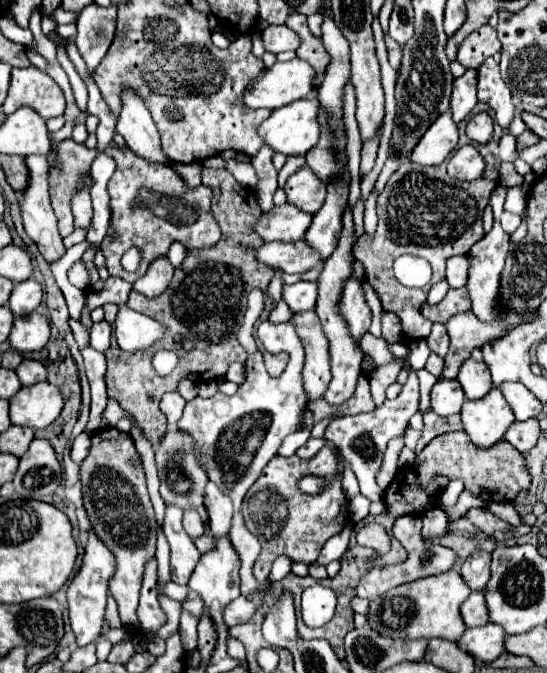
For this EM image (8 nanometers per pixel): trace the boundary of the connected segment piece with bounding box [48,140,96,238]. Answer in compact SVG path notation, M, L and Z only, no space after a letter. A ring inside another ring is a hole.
M74 140L60 142L58 154L48 154L50 158L50 198L52 208L58 218L60 236L70 234L70 198L84 180L90 180L90 164L96 156L96 150L84 148L84 144L76 144Z

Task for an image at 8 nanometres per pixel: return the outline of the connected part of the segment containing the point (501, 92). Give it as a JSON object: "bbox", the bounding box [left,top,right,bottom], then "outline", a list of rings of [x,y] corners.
{"bbox":[478,58,514,128],"outline":[[[486,58],[478,68],[478,100],[490,104],[496,114],[496,122],[502,128],[508,128],[514,118],[514,104],[510,100],[510,90],[500,78],[498,64],[494,58]]]}

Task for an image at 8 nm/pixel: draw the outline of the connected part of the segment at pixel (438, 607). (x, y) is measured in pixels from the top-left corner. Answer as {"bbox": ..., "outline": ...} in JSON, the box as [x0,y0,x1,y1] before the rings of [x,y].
{"bbox":[368,568,472,640],"outline":[[[450,568],[444,574],[420,578],[386,592],[382,598],[370,602],[368,624],[380,634],[386,634],[388,638],[400,636],[400,638],[426,638],[426,640],[430,638],[458,640],[466,630],[460,616],[460,606],[472,592],[460,576],[462,574],[458,570]]]}

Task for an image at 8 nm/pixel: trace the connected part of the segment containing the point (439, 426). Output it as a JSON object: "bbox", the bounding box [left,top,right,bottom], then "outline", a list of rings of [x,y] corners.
{"bbox":[416,410,464,450],"outline":[[[428,410],[428,412],[424,414],[424,430],[422,430],[422,436],[420,436],[420,440],[418,440],[416,450],[422,450],[432,438],[436,438],[436,436],[440,436],[440,434],[444,434],[444,432],[462,430],[462,428],[464,428],[464,426],[462,426],[462,420],[460,420],[458,414],[456,414],[456,416],[442,418],[442,416],[438,416],[434,410]]]}

